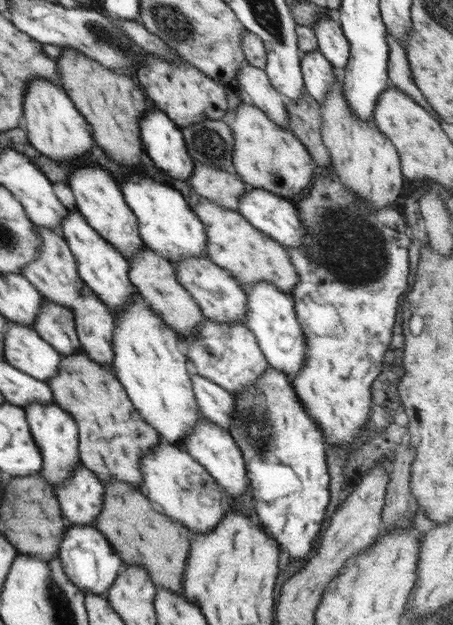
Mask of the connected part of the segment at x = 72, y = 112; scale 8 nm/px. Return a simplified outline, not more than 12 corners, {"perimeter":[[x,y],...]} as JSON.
{"perimeter":[[35,79],[24,96],[30,143],[73,162],[91,150],[69,93]]}

